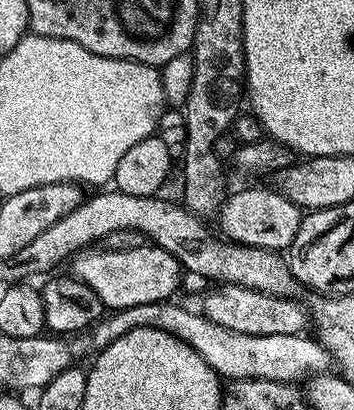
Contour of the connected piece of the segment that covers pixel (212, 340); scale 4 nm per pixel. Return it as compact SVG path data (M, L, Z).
M172 300L143 303L137 308L123 309L104 318L100 329L104 340L122 337L127 331L151 327L167 331L181 341L186 341L196 353L217 372L217 376L230 382L239 381L288 381L326 372L330 368L331 358L320 341L309 335L243 335L237 331L227 331L219 323L211 323L198 312L191 313L181 305L173 305Z

